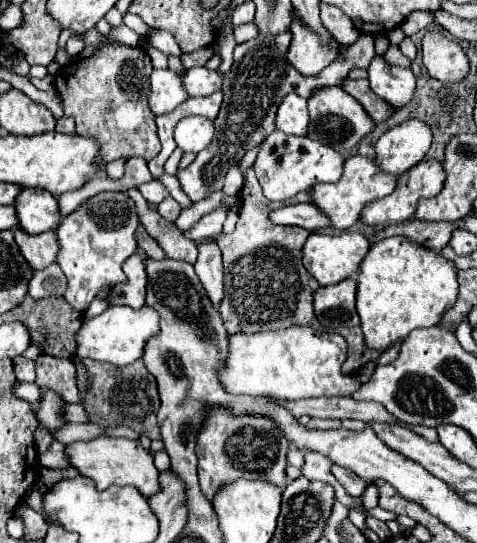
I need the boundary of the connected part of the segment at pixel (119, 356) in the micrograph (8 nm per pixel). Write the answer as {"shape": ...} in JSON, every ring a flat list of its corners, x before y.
{"shape":[[112,305,94,319,84,319,76,335,76,355,82,359,96,359,114,365,130,365,142,357,146,341,158,335,158,313,144,305,142,309,130,309,128,305]]}

